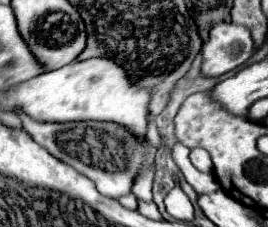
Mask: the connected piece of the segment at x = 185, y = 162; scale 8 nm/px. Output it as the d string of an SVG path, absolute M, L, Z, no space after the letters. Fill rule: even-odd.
M180 144L174 146L174 160L176 160L180 172L184 174L184 178L188 180L188 184L190 184L200 196L202 196L202 194L212 194L212 192L220 190L220 182L216 180L216 176L214 176L214 174L202 174L202 172L198 172L198 170L192 166L188 154L190 154L190 152L180 152Z

